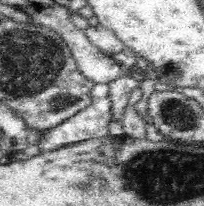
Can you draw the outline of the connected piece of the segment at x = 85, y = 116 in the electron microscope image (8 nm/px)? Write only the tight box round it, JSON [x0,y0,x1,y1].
[37,85,112,151]

